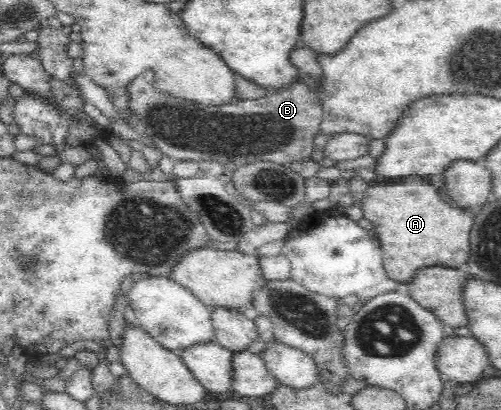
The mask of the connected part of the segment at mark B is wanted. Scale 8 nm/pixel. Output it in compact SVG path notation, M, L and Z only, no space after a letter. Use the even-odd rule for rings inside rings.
M146 70L130 83L128 90L131 94L131 109L137 113L137 121L141 122L142 130L148 133L163 155L169 156L169 153L165 153L164 141L174 147L172 151L182 151L182 155L184 151L196 153L196 149L202 145L202 151L208 155L224 153L228 159L232 159L232 163L236 163L236 167L244 165L246 149L252 149L258 159L278 166L290 166L290 163L296 161L305 162L314 153L314 138L320 131L323 104L319 95L302 82L286 85L264 98L204 107L162 96L154 88L153 77L153 72ZM206 135L210 143L206 143ZM222 141L226 147L222 147Z

